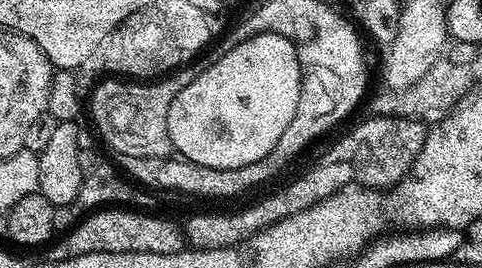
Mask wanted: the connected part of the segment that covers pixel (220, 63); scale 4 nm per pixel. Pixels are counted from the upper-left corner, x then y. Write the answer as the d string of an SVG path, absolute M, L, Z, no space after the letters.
M278 34L251 36L243 40L243 44L235 44L235 48L219 56L219 60L210 62L206 70L199 72L199 76L171 100L167 132L173 149L184 161L203 164L207 168L222 170L255 164L255 160L263 160L263 156L279 144L279 136L283 136L287 124L291 124L291 116L295 116L295 108L299 108L300 91L301 65L291 40Z

